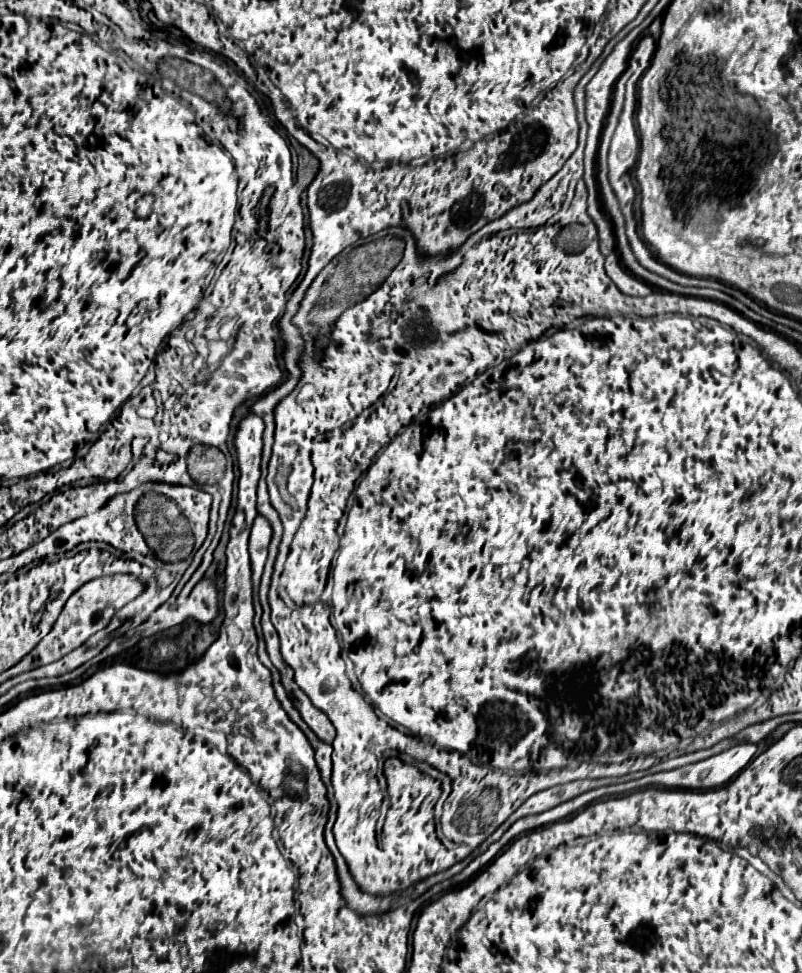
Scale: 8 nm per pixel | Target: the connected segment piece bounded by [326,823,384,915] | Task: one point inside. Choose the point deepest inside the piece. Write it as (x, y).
(356, 898)

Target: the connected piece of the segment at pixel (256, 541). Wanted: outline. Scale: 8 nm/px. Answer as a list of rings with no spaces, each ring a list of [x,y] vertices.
[[[258,515],[256,523],[252,525],[252,535],[250,535],[250,559],[252,559],[252,581],[254,581],[254,587],[260,585],[264,563],[266,563],[266,557],[268,557],[270,539],[272,539],[272,527],[270,527],[266,517]]]

